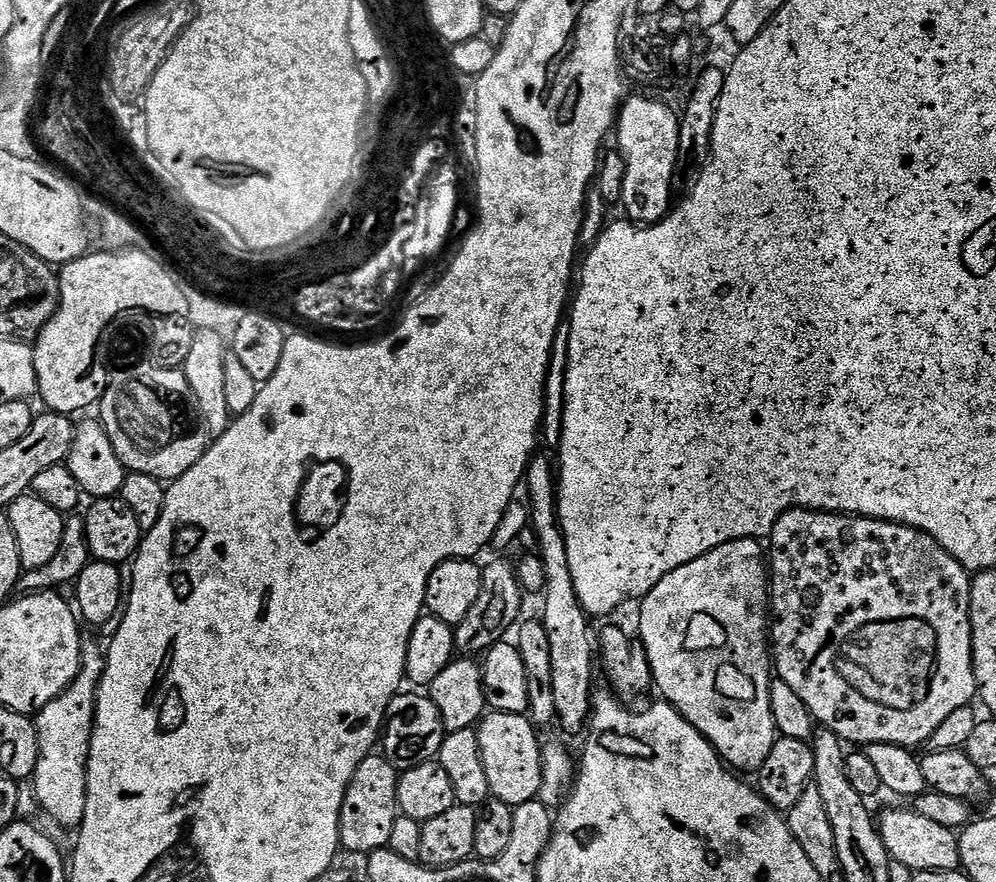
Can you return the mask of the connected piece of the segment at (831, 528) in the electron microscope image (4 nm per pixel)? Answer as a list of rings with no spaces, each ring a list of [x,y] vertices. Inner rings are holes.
[[[791,508],[790,511],[784,512],[782,518],[778,518],[778,522],[772,527],[770,543],[772,543],[772,548],[770,544],[770,616],[772,619],[770,624],[770,648],[774,653],[774,672],[779,679],[786,682],[786,686],[790,686],[790,690],[794,690],[794,694],[798,694],[798,698],[802,698],[802,702],[806,702],[813,721],[817,725],[829,728],[838,739],[848,746],[893,743],[894,746],[916,750],[919,744],[920,747],[927,745],[930,734],[934,734],[934,730],[938,730],[938,726],[942,726],[942,722],[946,722],[946,718],[950,718],[950,714],[954,714],[954,710],[967,708],[973,703],[972,699],[974,701],[977,699],[976,671],[972,665],[972,607],[970,606],[972,582],[970,574],[947,550],[938,546],[938,542],[934,542],[934,538],[930,538],[930,534],[905,524],[895,524],[889,520],[875,520],[869,516],[846,516],[843,512],[811,512],[808,508]],[[886,616],[924,616],[926,620],[930,620],[934,624],[934,628],[938,632],[940,654],[942,654],[940,664],[944,664],[944,666],[938,668],[936,686],[934,686],[934,692],[930,696],[930,702],[924,704],[918,712],[908,712],[908,714],[884,712],[882,708],[876,708],[874,704],[862,702],[862,698],[858,698],[836,674],[832,674],[834,646],[850,630],[854,630],[862,622],[874,620],[874,618],[886,618]]]

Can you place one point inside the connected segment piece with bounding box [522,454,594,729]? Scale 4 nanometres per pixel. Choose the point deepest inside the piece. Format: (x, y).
(571, 646)

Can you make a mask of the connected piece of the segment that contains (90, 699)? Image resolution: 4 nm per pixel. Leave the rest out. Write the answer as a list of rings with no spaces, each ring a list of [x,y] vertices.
[[[85,639],[80,645],[80,669],[74,682],[54,702],[35,713],[38,734],[38,762],[30,777],[40,808],[56,824],[64,828],[79,829],[86,814],[88,793],[88,755],[90,738],[96,717],[96,687],[104,673],[105,649]]]

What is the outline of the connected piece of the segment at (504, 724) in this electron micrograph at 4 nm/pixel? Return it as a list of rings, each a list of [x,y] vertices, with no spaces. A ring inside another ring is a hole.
[[[489,711],[476,728],[476,737],[480,747],[482,766],[486,766],[486,782],[490,782],[490,793],[495,799],[513,806],[537,799],[539,787],[542,786],[543,758],[541,756],[542,740],[536,737],[537,725],[527,715],[506,714]]]

